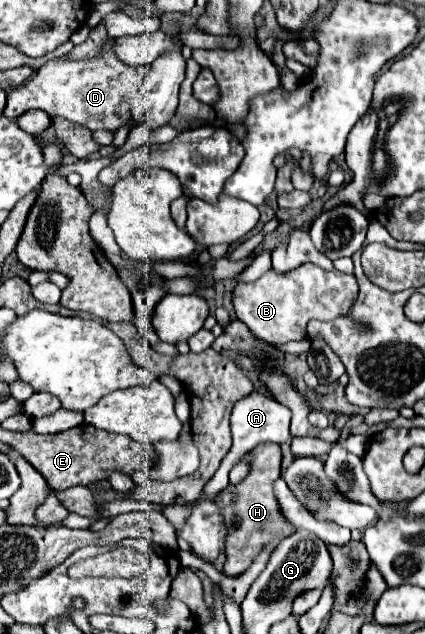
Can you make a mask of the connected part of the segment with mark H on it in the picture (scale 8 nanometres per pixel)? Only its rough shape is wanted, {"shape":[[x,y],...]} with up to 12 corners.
{"shape":[[259,444],[229,526],[225,576],[243,574],[271,536],[295,532],[273,492],[281,448]]}

